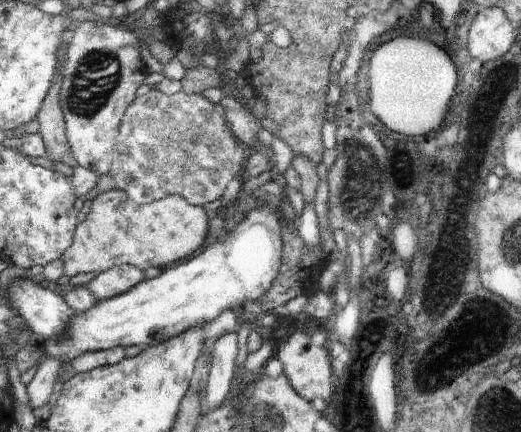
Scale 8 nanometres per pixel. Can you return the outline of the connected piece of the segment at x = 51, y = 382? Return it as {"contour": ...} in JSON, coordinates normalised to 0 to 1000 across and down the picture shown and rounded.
{"contour":[[[98,824],[83,826],[71,847],[63,880],[50,891],[60,949],[94,933],[111,870],[123,856],[121,838]]]}

